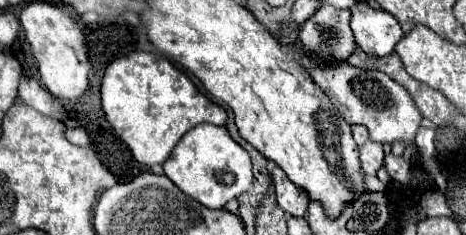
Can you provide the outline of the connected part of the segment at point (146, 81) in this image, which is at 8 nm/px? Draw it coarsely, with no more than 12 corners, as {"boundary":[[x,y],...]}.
{"boundary":[[138,49],[101,83],[115,133],[149,167],[227,111]]}

